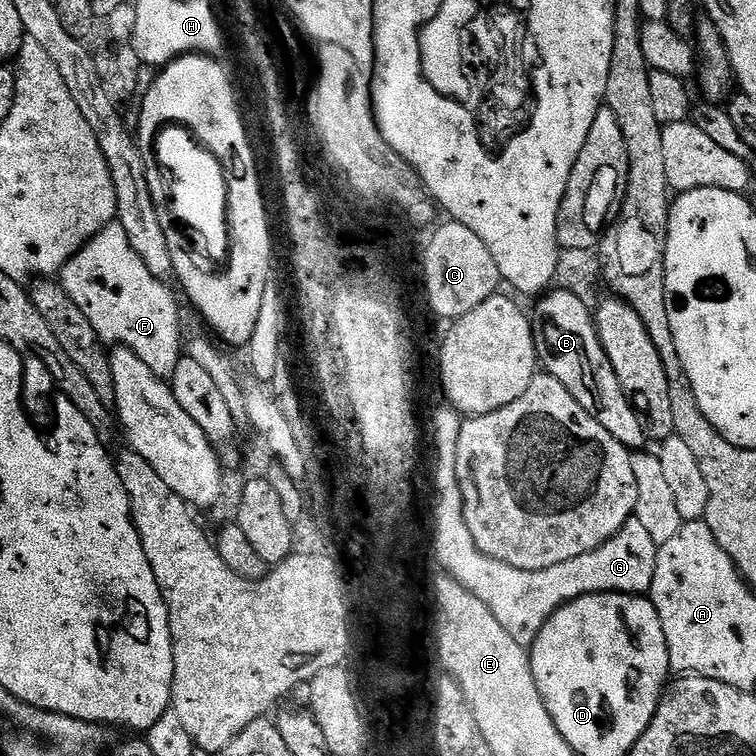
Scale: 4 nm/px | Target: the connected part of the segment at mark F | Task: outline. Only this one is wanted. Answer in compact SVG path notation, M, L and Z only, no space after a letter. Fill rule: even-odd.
M119 222L107 224L94 239L74 253L64 271L59 273L58 280L66 294L74 298L74 306L90 318L90 326L94 326L101 340L113 340L113 345L134 350L154 374L172 377L182 359L180 308L176 305L176 296L165 281L146 270L146 262L138 258Z

